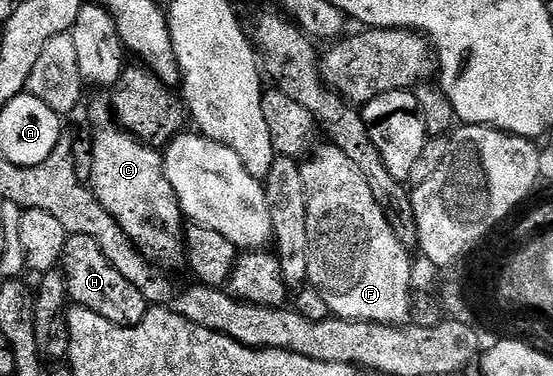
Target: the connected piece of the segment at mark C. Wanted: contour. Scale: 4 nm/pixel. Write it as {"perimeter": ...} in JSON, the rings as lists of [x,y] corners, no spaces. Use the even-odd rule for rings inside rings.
{"perimeter":[[[97,99],[89,107],[89,119],[97,132],[92,132],[93,164],[88,182],[94,197],[115,217],[134,247],[144,253],[150,263],[162,269],[174,269],[186,262],[185,233],[187,220],[165,176],[165,161],[160,150],[134,139],[122,131],[111,118],[108,102]]]}

